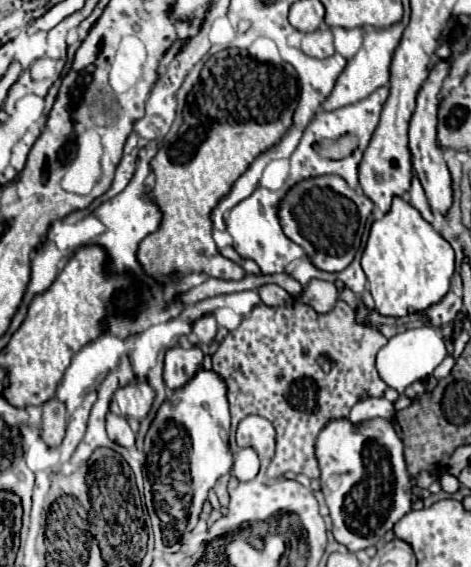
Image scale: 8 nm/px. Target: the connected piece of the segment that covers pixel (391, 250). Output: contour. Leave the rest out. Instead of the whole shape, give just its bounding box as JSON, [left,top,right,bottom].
[361,197,455,317]

